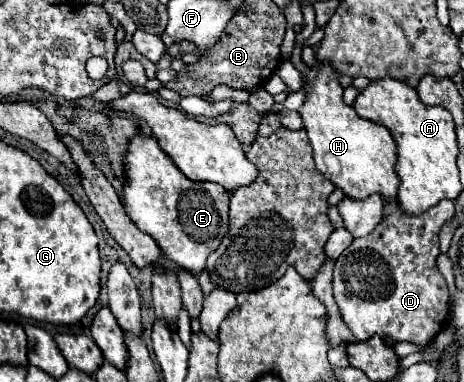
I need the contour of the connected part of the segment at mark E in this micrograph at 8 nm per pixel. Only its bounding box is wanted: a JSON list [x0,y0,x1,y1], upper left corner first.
[124,135,230,273]

